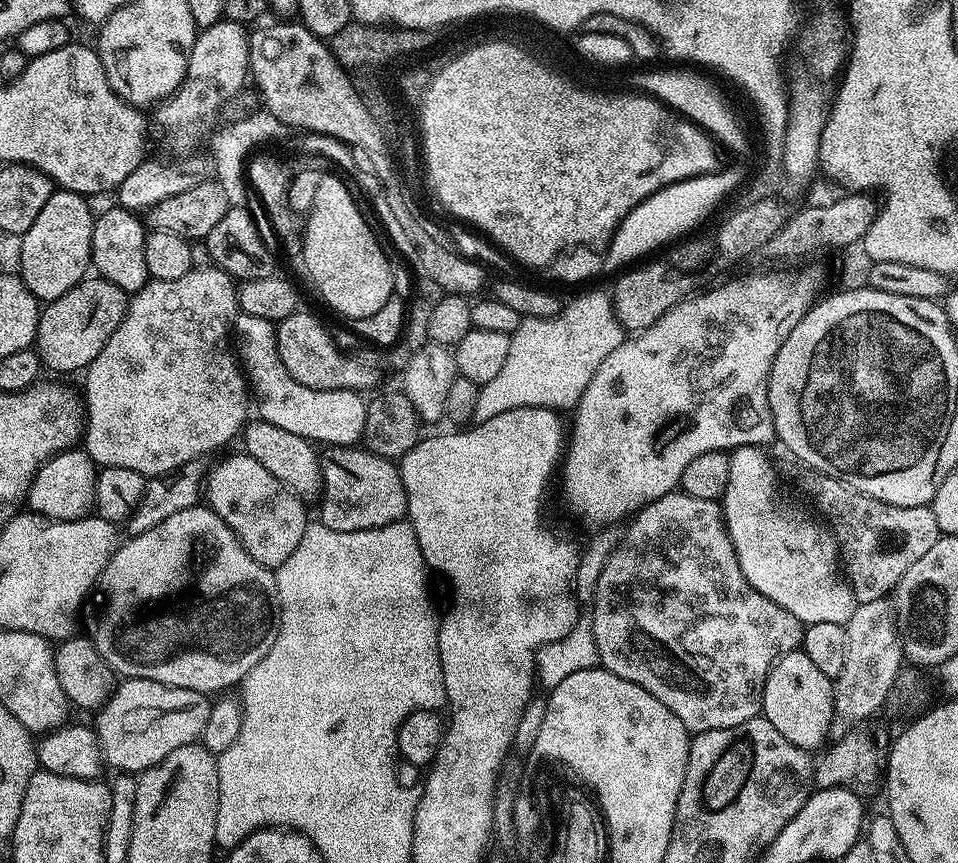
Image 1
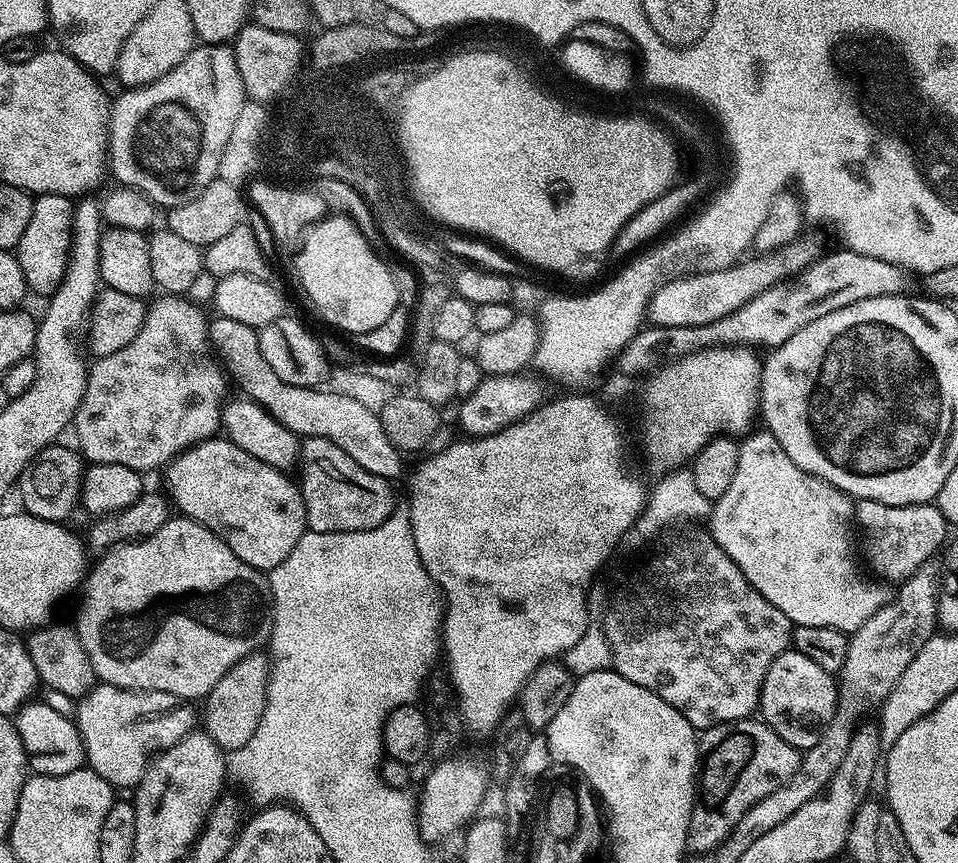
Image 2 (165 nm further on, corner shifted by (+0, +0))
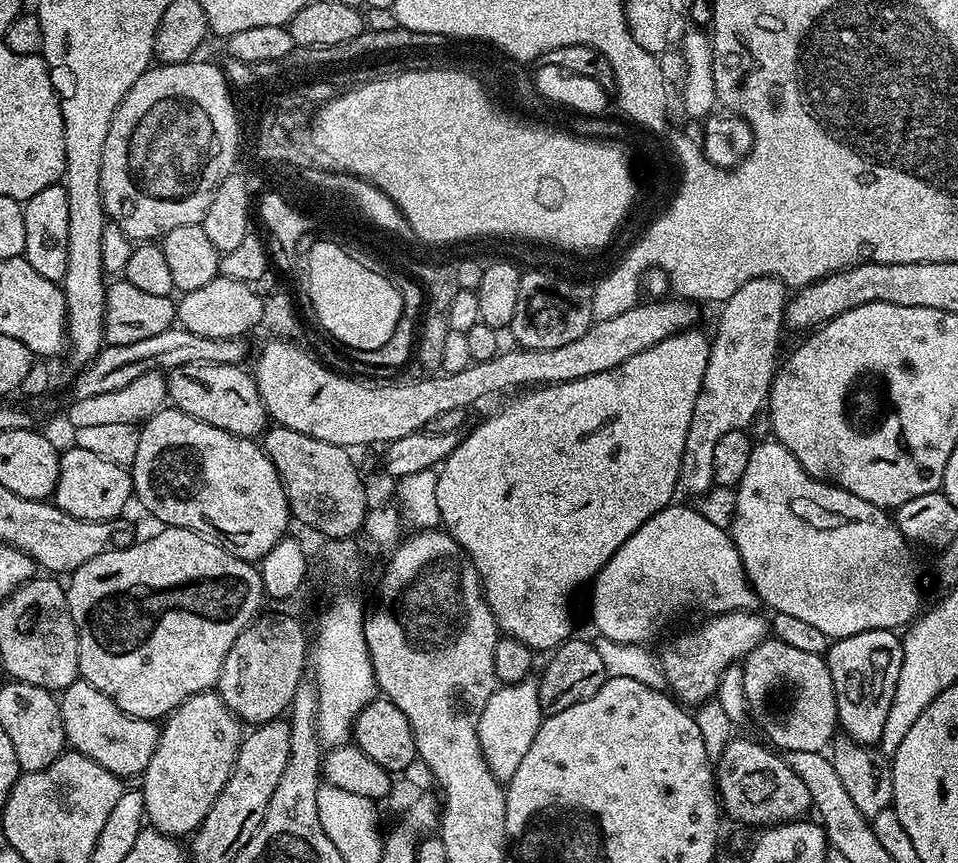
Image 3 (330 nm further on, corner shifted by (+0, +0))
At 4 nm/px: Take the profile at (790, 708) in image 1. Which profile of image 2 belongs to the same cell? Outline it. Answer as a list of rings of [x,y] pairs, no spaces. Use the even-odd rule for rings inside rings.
[[[795,650],[778,654],[778,658],[770,662],[760,691],[758,712],[763,723],[774,729],[787,744],[798,750],[814,746],[824,733],[824,727],[835,716],[837,707],[838,684],[833,673],[822,670],[822,666]]]

